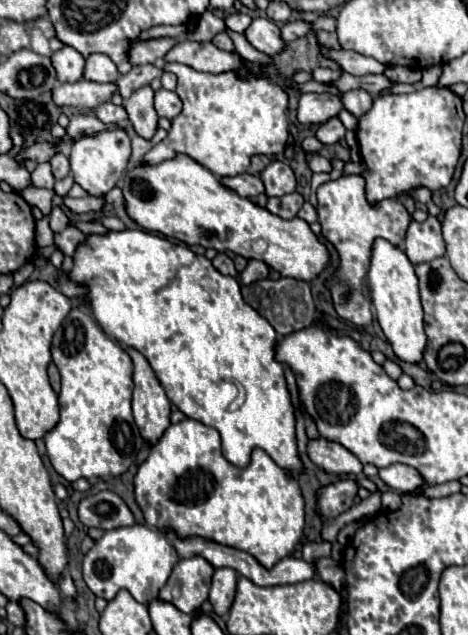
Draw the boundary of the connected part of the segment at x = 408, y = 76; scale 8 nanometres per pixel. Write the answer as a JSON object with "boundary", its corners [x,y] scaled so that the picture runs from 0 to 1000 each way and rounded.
{"boundary":[[[829,104],[825,113],[821,113],[838,129],[872,129],[872,132],[885,132],[897,126],[897,113],[893,110],[880,110],[880,107],[863,107],[863,104]]]}

